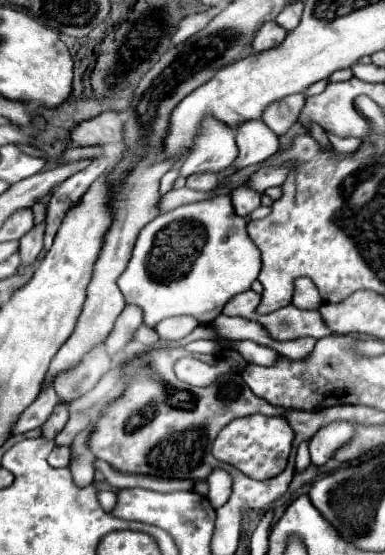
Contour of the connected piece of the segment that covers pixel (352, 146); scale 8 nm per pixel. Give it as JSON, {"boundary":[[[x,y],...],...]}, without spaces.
{"boundary":[[[327,133],[327,137],[333,149],[339,153],[353,153],[361,145],[361,139],[341,139],[341,137],[333,137],[331,133]]]}

